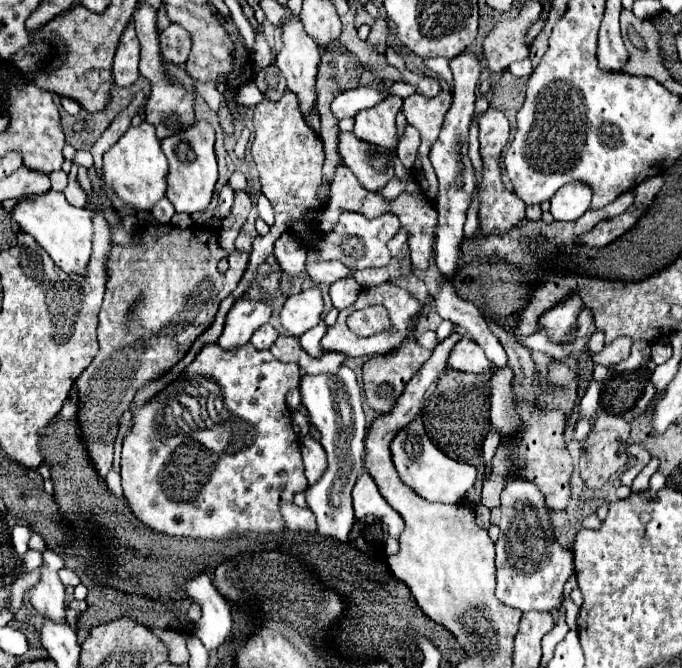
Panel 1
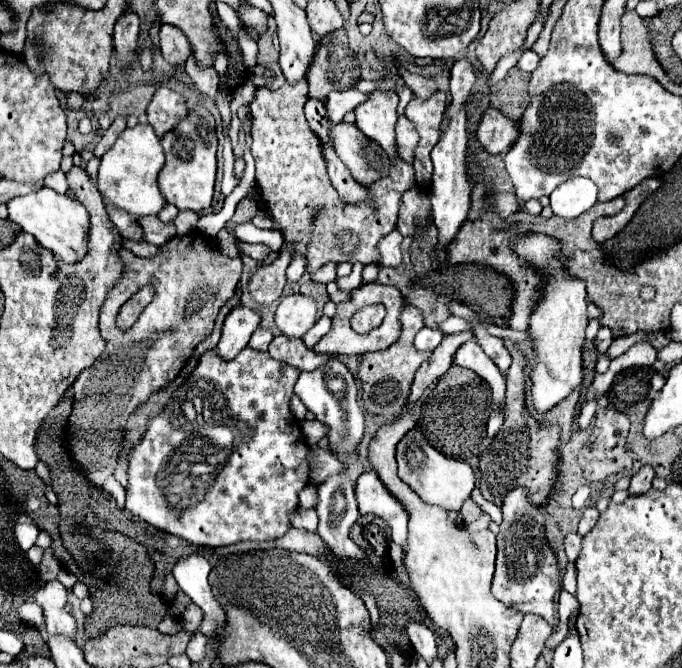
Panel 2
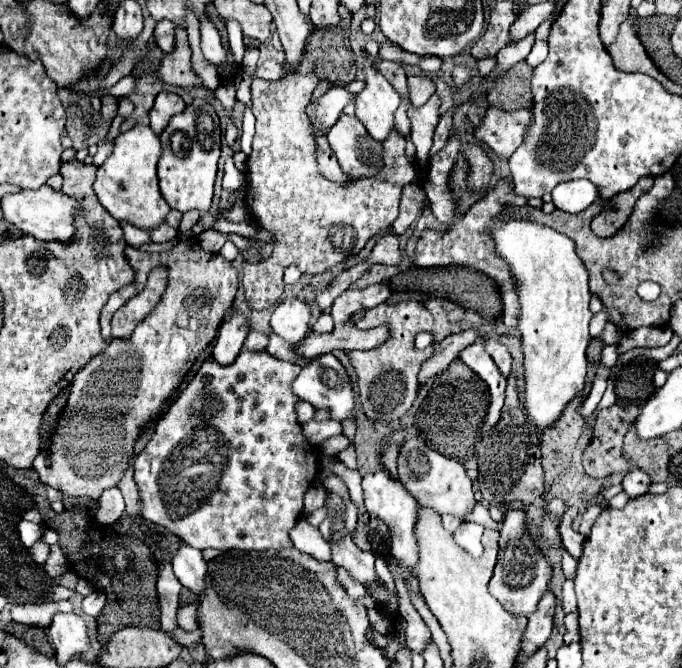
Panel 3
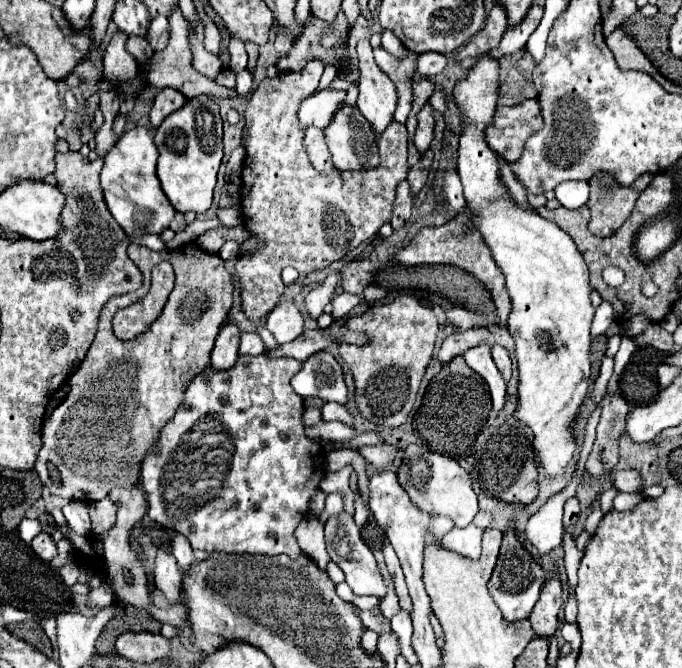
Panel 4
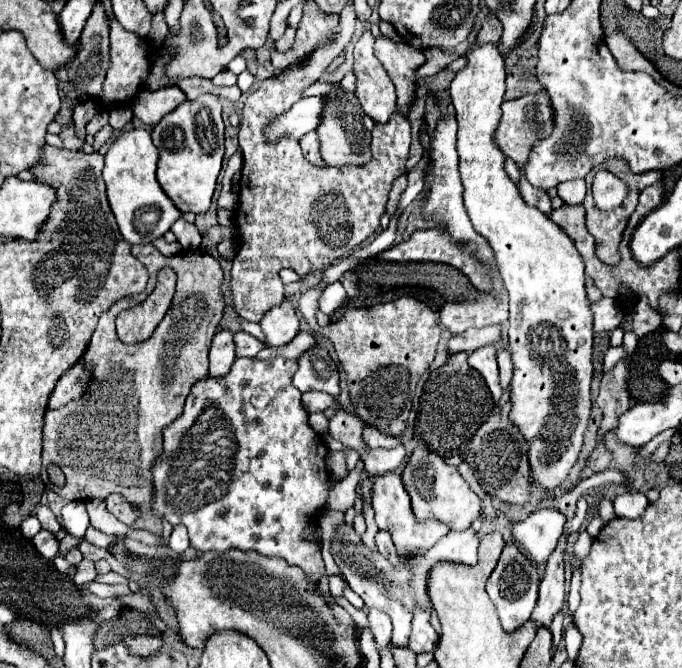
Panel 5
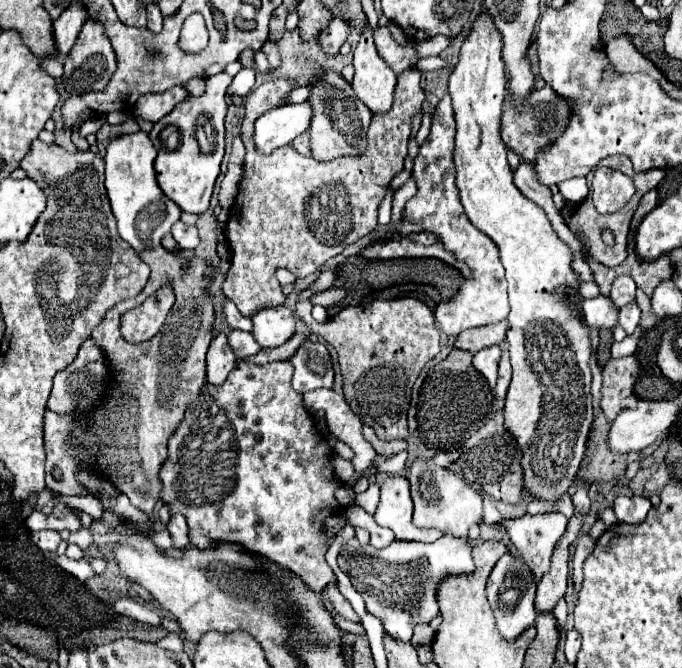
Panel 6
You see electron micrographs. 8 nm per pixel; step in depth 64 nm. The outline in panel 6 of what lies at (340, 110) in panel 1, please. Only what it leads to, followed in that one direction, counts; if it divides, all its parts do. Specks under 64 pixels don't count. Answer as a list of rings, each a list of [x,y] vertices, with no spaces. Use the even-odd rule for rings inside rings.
[[[310,102],[290,104],[266,112],[256,120],[254,132],[256,148],[268,154],[284,144],[290,144],[294,138],[298,138],[310,128],[310,118],[312,118]]]

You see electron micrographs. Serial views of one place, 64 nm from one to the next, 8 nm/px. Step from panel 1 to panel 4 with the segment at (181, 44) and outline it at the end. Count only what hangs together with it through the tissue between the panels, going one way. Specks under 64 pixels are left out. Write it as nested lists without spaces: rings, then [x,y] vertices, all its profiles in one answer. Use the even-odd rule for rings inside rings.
[[[166,16],[154,18],[152,24],[150,24],[150,30],[148,30],[148,44],[152,46],[152,50],[154,50],[154,52],[164,50],[166,44],[168,44],[168,38],[170,38],[168,18],[166,18]]]

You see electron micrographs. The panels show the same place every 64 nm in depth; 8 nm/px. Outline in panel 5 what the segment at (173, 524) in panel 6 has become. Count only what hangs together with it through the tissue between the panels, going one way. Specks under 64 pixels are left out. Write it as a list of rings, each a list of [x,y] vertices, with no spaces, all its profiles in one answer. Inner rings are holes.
[[[176,526],[172,530],[172,536],[170,536],[170,548],[176,552],[176,554],[184,554],[188,550],[190,542],[188,542],[188,534],[186,534],[186,528],[184,526]]]

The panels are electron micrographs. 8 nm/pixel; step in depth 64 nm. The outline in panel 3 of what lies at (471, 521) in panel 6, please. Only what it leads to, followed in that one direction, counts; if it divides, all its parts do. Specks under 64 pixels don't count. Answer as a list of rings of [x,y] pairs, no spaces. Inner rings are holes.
[[[412,436],[400,446],[398,480],[416,498],[418,504],[436,508],[440,514],[454,514],[466,520],[466,516],[472,512],[472,506],[476,504],[472,492],[472,480],[464,464],[432,450],[420,436]]]

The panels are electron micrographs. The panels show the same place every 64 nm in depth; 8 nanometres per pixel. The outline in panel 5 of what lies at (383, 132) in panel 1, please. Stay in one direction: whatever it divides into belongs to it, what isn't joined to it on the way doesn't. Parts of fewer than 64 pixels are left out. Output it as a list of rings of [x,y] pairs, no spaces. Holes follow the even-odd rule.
[[[370,30],[356,42],[354,60],[356,96],[360,106],[376,124],[386,124],[396,110],[396,92],[388,72],[374,56],[374,38]]]

